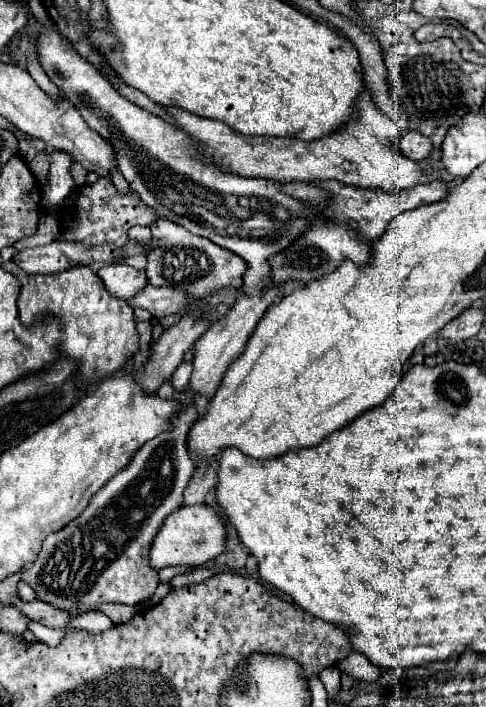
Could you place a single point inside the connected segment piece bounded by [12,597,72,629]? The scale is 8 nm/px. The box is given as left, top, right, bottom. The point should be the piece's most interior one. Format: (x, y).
(48, 615)

